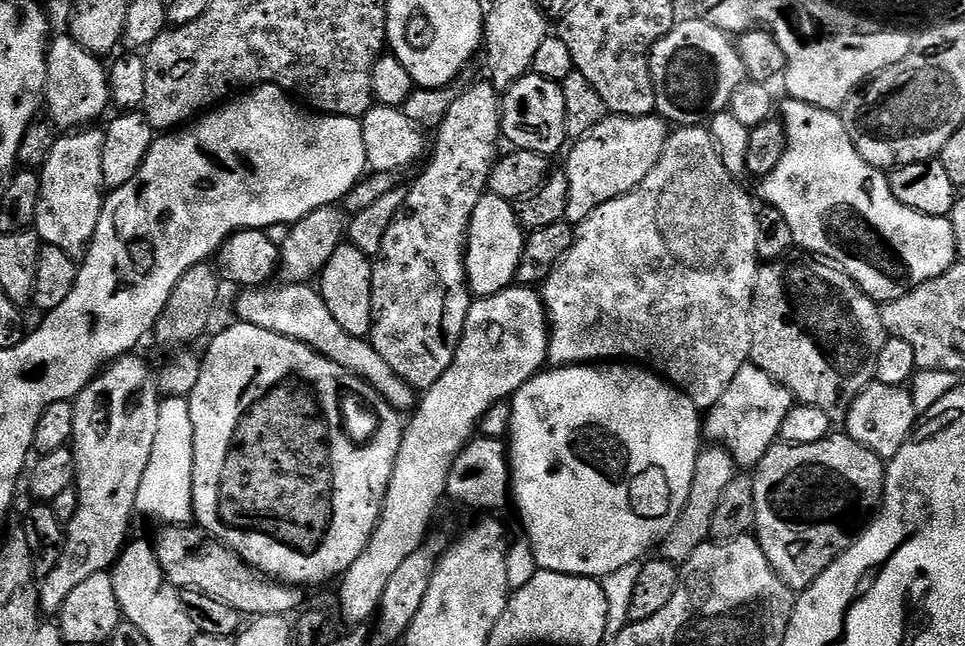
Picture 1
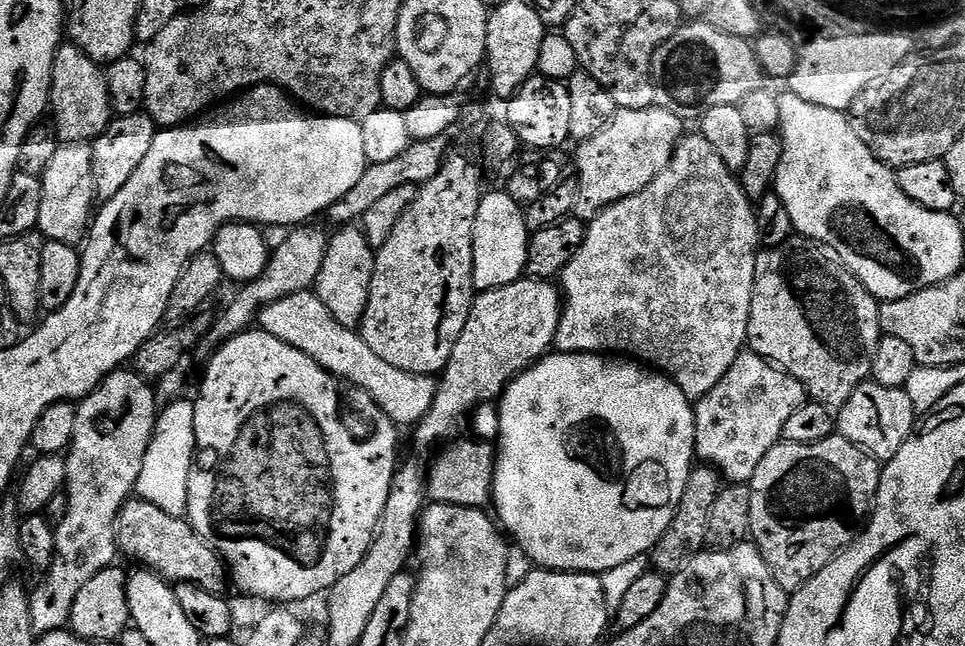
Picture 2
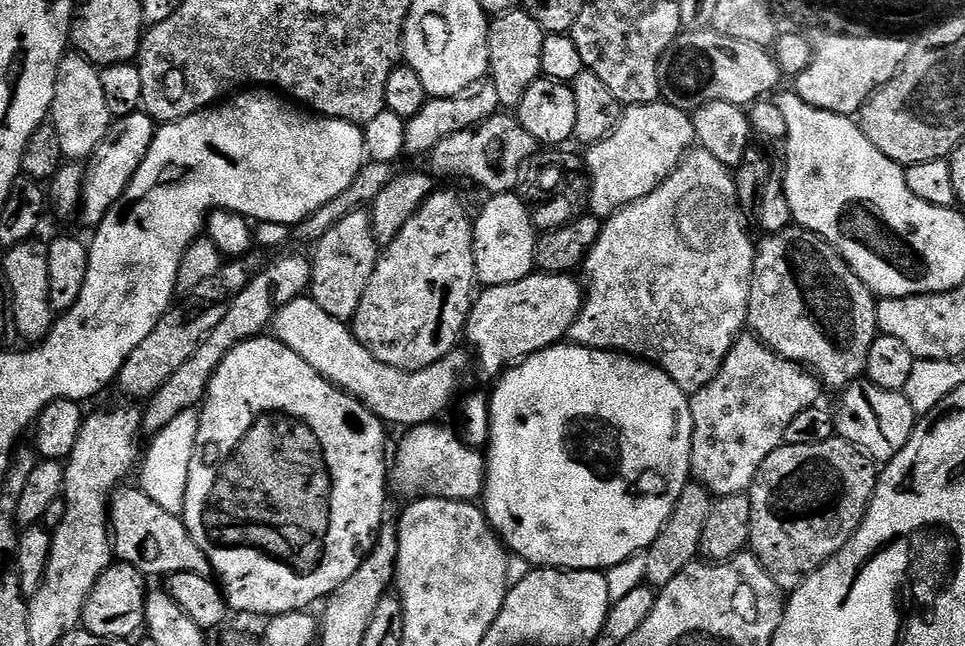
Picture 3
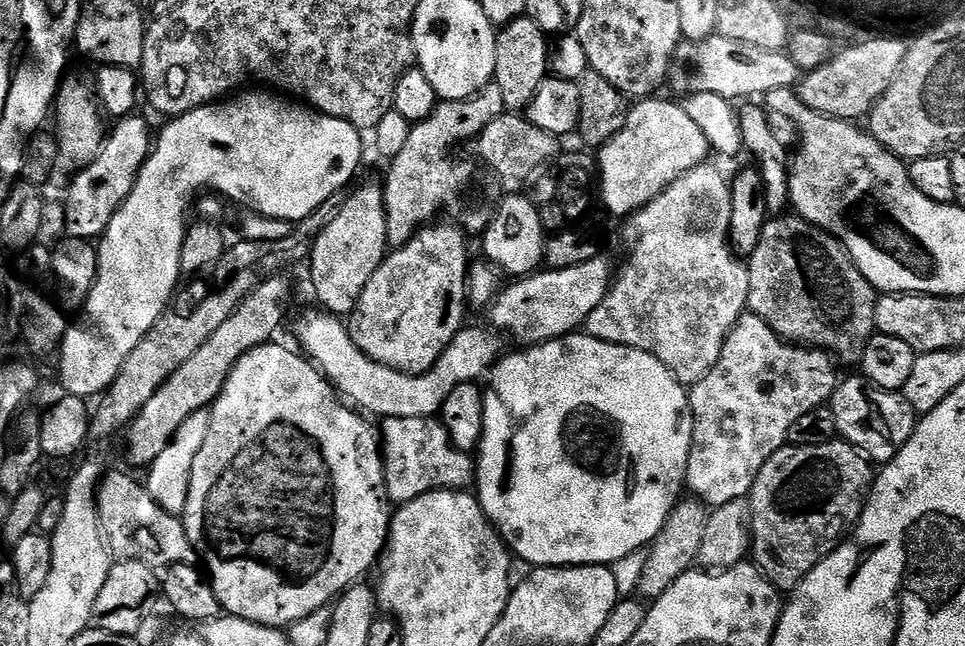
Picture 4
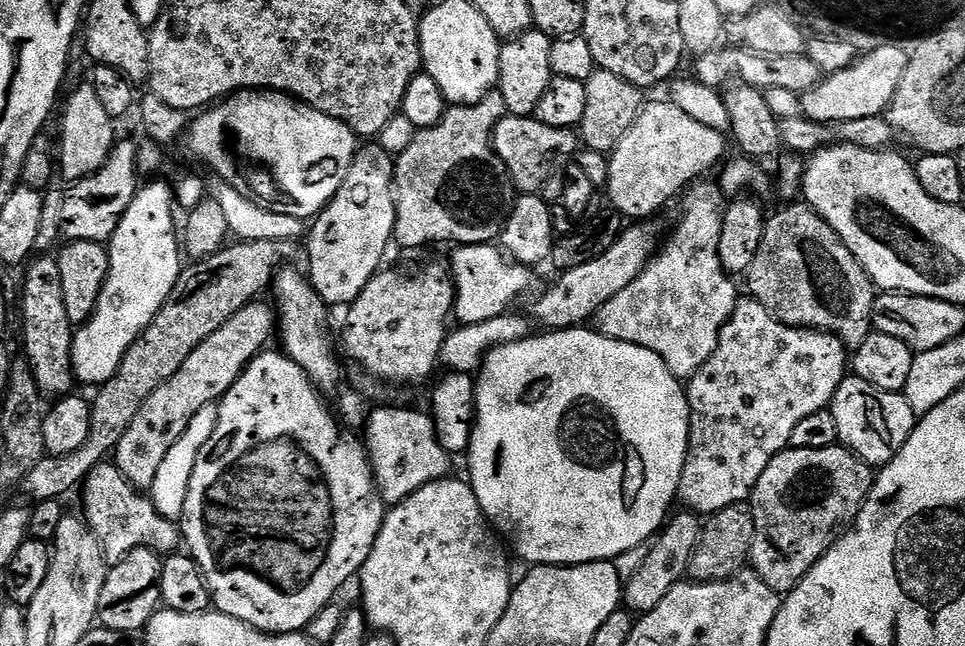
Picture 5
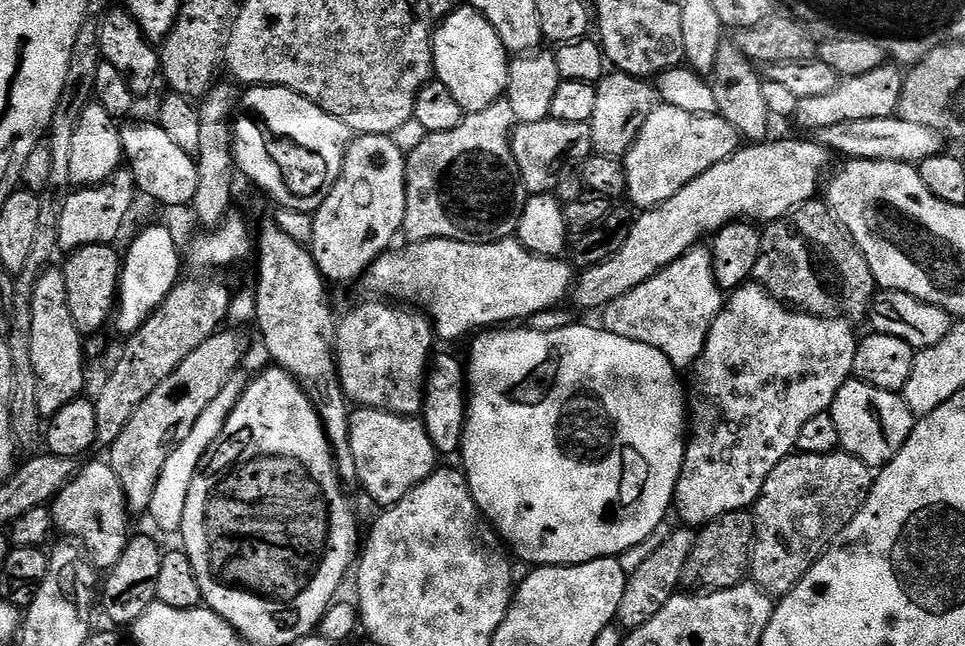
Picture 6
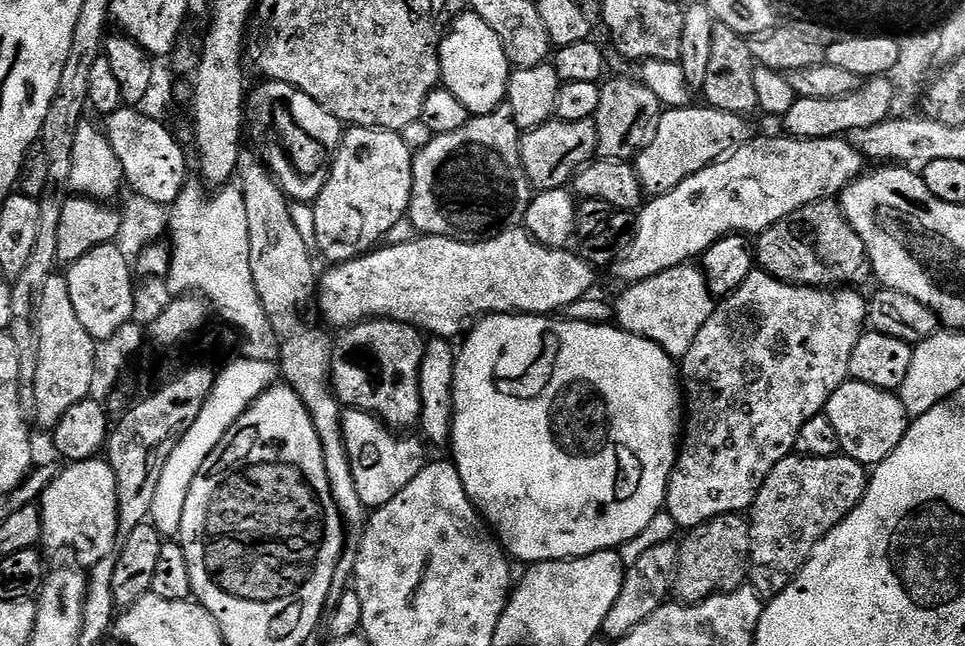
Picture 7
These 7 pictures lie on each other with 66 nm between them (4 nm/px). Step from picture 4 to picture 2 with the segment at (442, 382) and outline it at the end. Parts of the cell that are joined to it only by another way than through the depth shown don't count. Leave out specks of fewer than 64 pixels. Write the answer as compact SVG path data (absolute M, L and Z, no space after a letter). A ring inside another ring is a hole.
M315 291L290 294L290 298L282 298L261 310L258 324L265 332L274 338L294 346L294 350L302 350L318 366L331 372L337 380L353 388L366 390L370 398L374 398L376 405L381 408L397 426L415 426L434 406L436 397L436 376L415 376L406 370L398 370L398 366L390 366L383 358L378 358L370 346L366 346L363 336L359 331L342 326L322 306L322 302Z

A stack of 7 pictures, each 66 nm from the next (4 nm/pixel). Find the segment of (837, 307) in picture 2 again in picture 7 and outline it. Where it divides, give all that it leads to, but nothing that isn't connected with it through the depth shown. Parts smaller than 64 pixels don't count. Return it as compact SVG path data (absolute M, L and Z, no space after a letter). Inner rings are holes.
M835 199L802 206L794 214L774 222L759 233L754 244L754 260L763 271L799 288L835 290L841 286L864 286L870 280L868 251L854 226L845 218Z

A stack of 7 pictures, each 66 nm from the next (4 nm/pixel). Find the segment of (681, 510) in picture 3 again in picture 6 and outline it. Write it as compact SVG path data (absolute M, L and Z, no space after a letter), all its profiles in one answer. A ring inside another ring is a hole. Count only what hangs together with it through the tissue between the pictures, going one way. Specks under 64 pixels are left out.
M677 527L670 538L666 538L666 542L662 542L662 546L658 546L658 550L654 550L654 554L650 554L650 558L646 558L642 566L638 566L638 570L628 573L626 590L622 590L622 602L618 602L618 614L615 618L615 623L621 629L646 626L646 622L650 622L650 618L654 618L654 614L658 614L658 610L662 610L662 606L666 606L666 602L677 595L679 588L676 587L681 587L684 567L695 541L695 535L687 527Z

